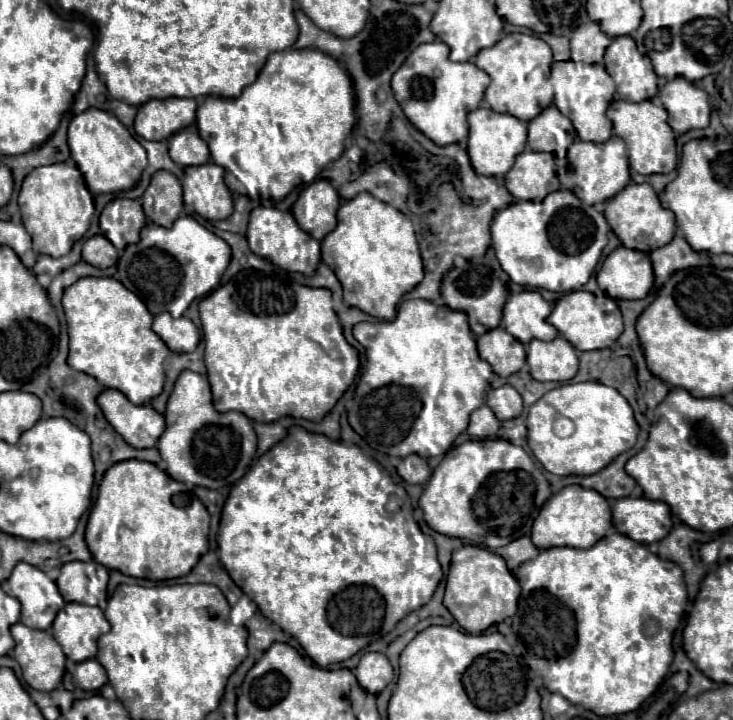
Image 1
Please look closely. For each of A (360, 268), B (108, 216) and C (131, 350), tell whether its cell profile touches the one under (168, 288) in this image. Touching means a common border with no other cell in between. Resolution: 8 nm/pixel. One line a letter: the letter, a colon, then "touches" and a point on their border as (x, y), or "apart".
A: apart
B: touches (137, 242)
C: touches (134, 294)

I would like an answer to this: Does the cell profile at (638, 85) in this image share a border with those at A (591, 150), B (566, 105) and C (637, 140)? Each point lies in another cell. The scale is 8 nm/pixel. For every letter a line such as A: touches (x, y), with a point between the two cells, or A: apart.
A: apart
B: touches (612, 79)
C: touches (634, 101)

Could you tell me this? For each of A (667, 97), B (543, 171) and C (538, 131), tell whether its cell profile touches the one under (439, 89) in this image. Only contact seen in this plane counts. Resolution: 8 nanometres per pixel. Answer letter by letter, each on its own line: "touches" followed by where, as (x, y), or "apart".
A: apart
B: apart
C: apart

